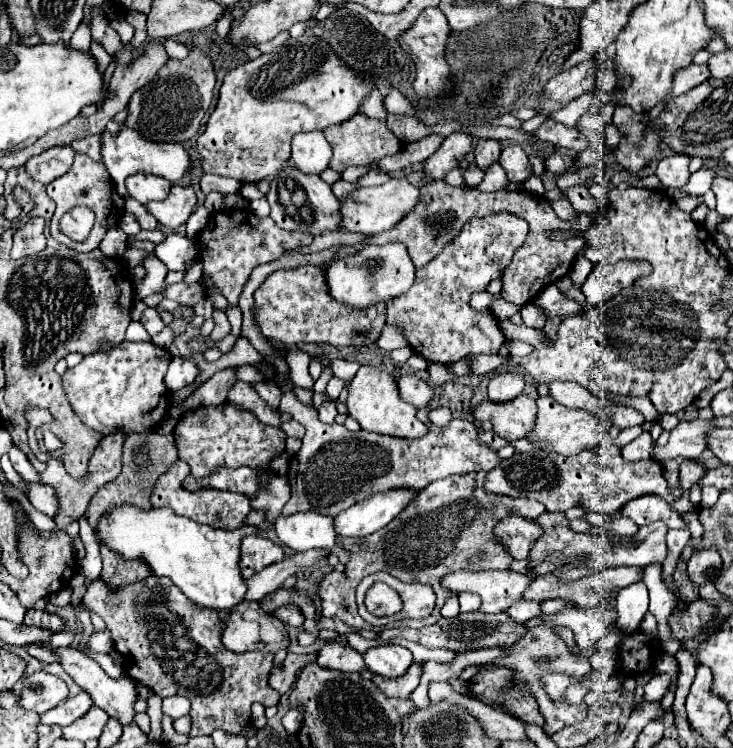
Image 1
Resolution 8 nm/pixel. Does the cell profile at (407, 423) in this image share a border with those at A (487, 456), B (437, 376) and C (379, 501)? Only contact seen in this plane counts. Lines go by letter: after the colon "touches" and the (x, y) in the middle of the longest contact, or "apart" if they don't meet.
A: touches (394, 436)
B: apart
C: apart

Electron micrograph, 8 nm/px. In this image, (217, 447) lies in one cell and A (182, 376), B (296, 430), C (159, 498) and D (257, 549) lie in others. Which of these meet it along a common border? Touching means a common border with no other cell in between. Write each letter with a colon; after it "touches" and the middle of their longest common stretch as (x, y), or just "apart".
A: apart
B: touches (283, 431)
C: touches (186, 464)
D: apart

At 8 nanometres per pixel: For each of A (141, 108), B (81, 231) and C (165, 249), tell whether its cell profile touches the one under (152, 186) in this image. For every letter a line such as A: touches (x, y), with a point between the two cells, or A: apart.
A: apart
B: apart
C: apart

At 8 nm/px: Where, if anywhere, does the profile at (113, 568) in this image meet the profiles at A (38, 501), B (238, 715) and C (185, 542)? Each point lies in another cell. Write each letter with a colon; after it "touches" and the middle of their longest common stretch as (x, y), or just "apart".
A: apart
B: touches (122, 584)
C: touches (126, 558)

